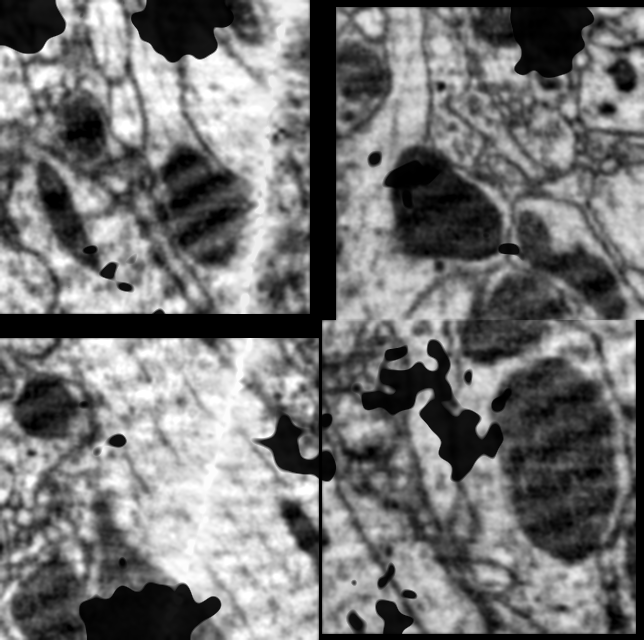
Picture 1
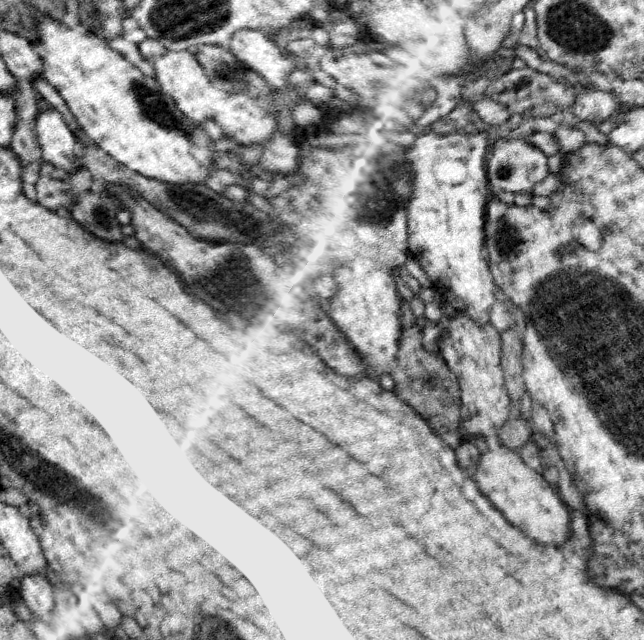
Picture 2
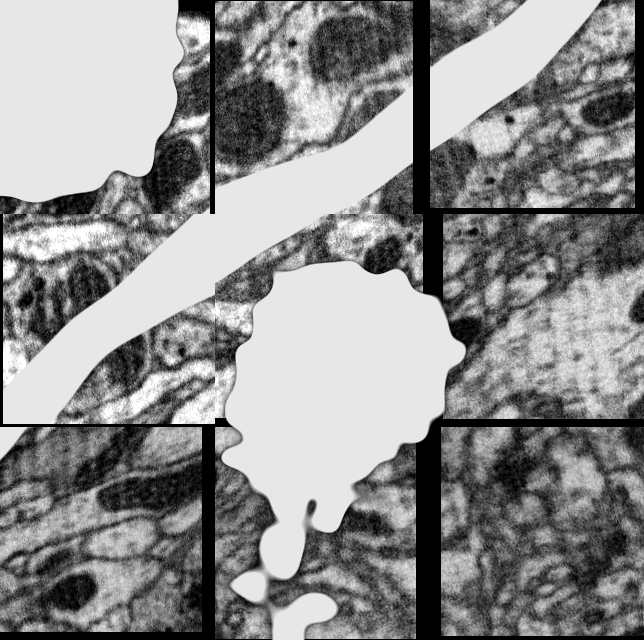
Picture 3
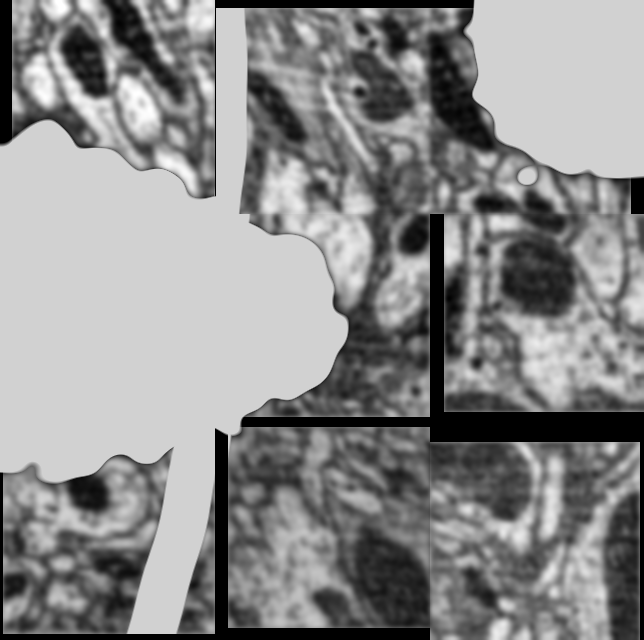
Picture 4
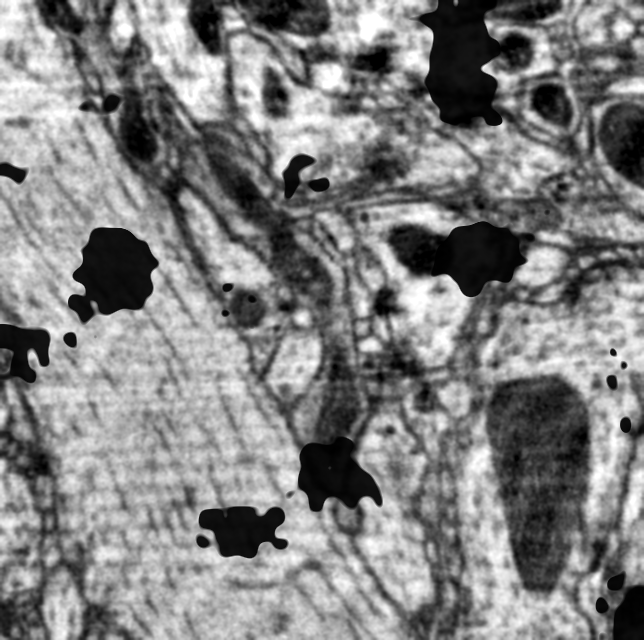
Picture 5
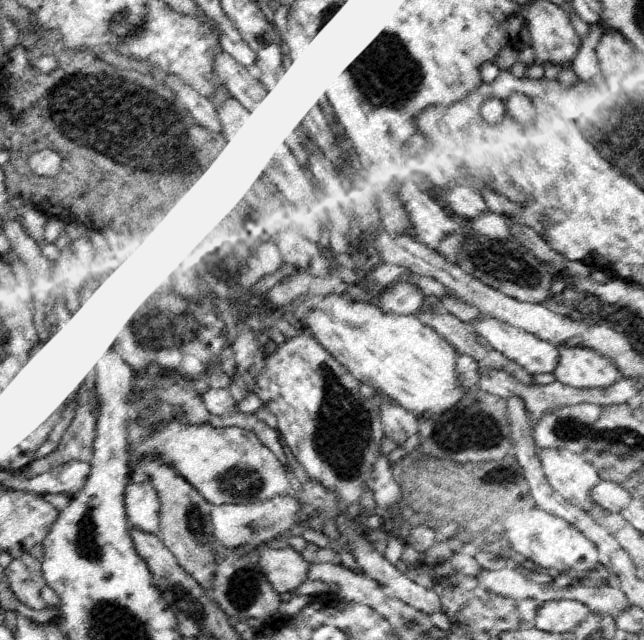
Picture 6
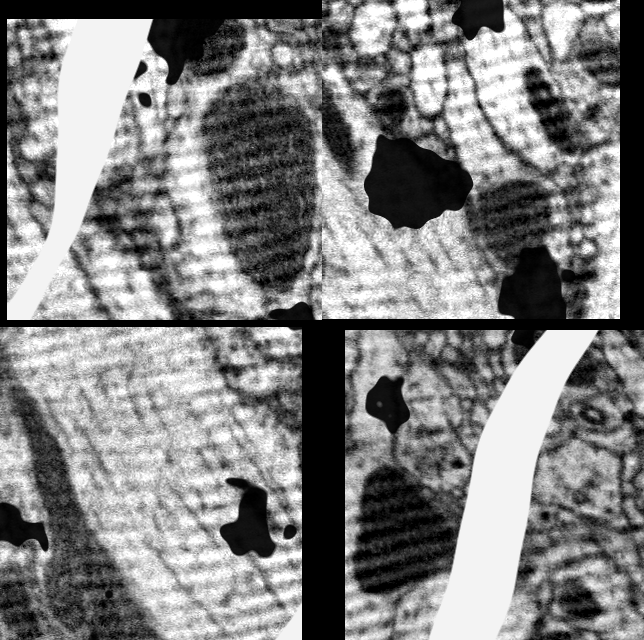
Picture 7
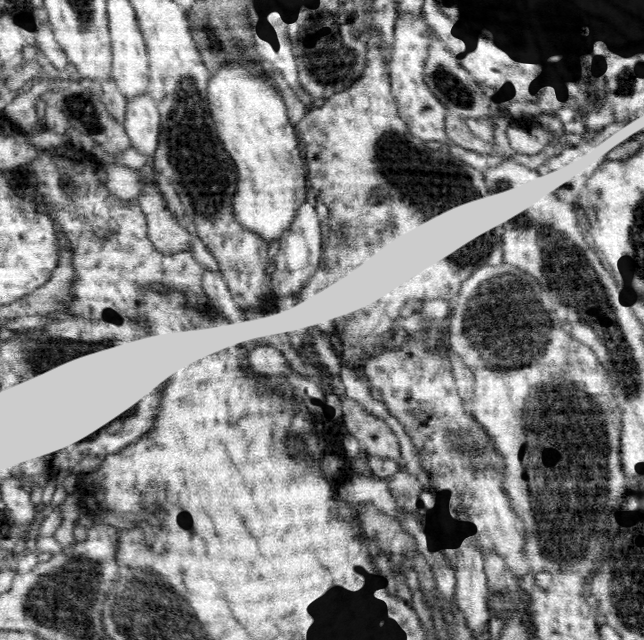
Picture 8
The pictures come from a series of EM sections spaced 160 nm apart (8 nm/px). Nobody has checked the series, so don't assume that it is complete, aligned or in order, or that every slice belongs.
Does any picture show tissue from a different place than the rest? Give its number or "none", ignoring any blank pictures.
none

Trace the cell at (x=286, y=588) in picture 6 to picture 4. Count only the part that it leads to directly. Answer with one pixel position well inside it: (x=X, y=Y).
(x=600, y=249)

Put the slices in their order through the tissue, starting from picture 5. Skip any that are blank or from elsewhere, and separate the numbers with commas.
5, 2, 7, 1, 8, 3, 4, 6

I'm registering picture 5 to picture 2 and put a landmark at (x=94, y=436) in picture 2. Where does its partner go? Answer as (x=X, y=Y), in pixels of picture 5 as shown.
(x=94, y=332)

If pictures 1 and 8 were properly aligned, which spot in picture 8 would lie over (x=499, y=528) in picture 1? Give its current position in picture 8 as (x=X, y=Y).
(x=511, y=557)

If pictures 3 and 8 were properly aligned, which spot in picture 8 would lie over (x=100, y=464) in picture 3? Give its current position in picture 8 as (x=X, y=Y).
(x=228, y=60)

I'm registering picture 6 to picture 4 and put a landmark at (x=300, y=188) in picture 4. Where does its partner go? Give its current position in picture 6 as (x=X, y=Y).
(x=473, y=426)

